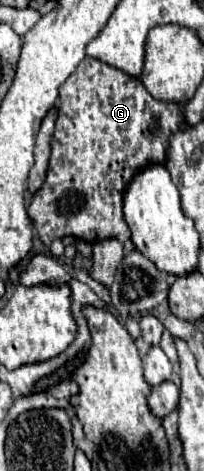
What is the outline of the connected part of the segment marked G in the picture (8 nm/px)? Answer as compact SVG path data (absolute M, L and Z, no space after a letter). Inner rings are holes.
M85 57L75 69L75 73L59 87L59 99L61 99L61 107L51 141L49 171L45 183L33 195L33 201L27 209L29 219L39 239L47 247L55 239L63 239L63 237L75 237L87 243L97 243L103 239L117 237L121 243L125 243L129 241L131 233L121 213L123 191L129 185L131 177L141 167L149 163L165 161L169 135L173 133L175 127L179 129L185 127L181 119L181 107L177 103L155 101L151 93L143 87L141 79L131 79L123 71L93 57Z

